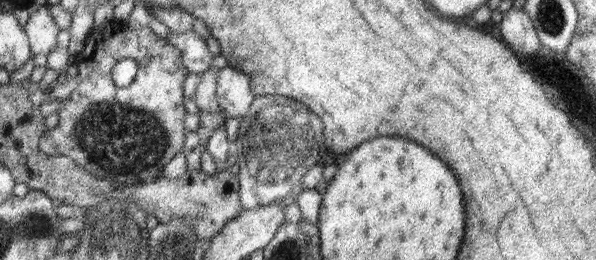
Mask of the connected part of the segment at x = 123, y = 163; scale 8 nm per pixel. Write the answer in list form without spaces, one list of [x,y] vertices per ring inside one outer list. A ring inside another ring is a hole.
[[[111,20],[109,25],[92,28],[84,42],[84,48],[71,57],[78,71],[78,88],[62,100],[58,108],[58,124],[40,137],[39,148],[50,156],[68,157],[82,165],[96,178],[114,180],[124,187],[150,183],[150,172],[162,172],[162,168],[184,146],[184,104],[182,84],[188,76],[180,49],[158,37],[150,27],[126,28],[122,21]],[[122,59],[136,60],[138,71],[131,86],[114,86],[112,68]]]

